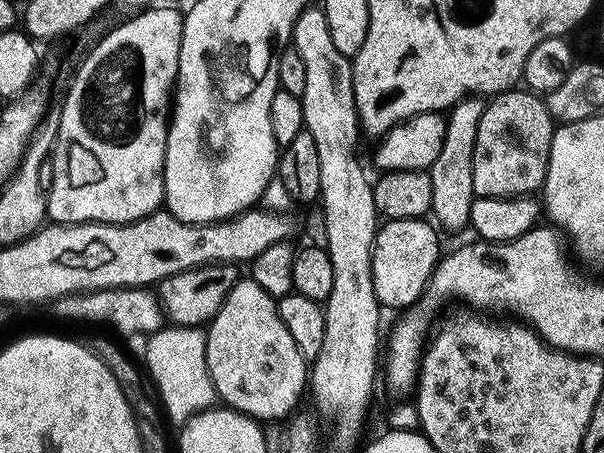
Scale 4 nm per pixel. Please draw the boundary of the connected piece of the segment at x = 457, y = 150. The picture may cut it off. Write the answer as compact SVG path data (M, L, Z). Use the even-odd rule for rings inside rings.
M468 97L460 99L450 108L446 116L445 141L441 145L441 151L437 153L437 161L433 161L429 168L433 185L430 214L444 232L459 231L462 227L466 228L471 221L469 209L473 209L473 201L477 197L473 189L473 149L477 141L477 125L483 115L484 106L482 98Z

